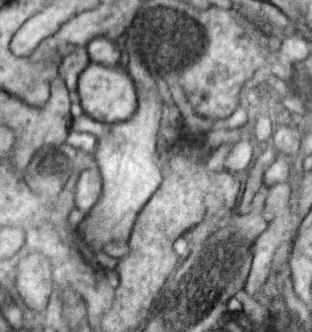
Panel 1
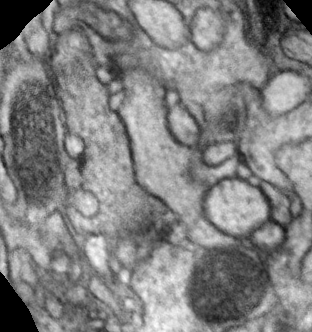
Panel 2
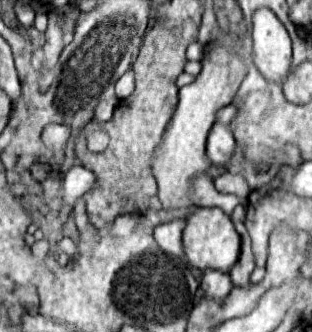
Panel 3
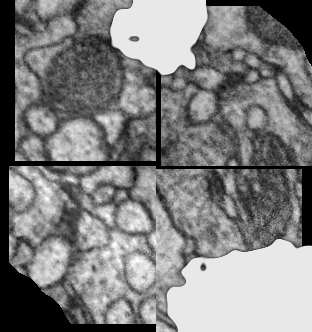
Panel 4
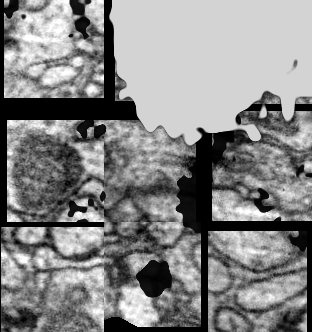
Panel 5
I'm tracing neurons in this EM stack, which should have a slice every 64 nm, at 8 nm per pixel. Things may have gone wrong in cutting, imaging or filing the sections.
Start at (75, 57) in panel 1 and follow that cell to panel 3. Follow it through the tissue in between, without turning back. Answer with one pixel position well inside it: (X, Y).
(240, 275)

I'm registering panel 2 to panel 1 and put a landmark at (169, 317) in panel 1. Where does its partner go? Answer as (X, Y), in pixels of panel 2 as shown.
(36, 86)

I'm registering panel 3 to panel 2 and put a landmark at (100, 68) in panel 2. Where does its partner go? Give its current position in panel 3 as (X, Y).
(194, 44)

